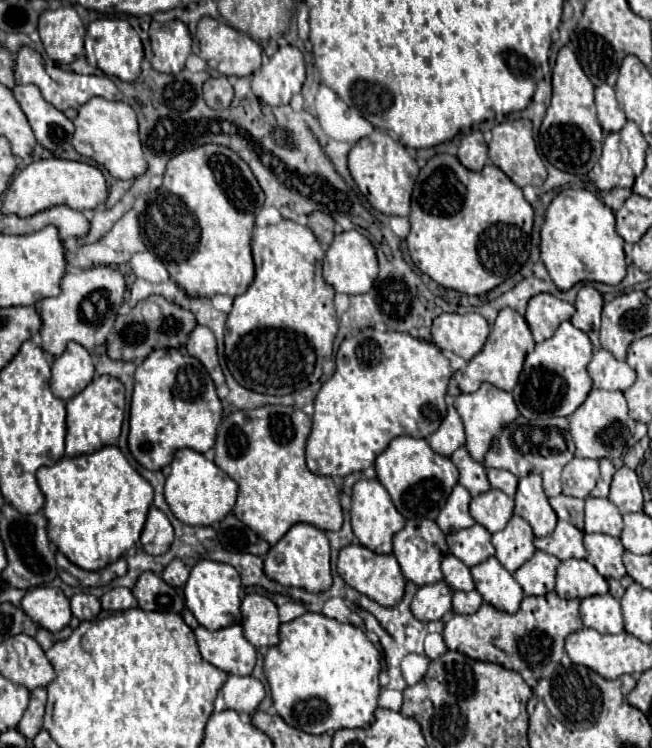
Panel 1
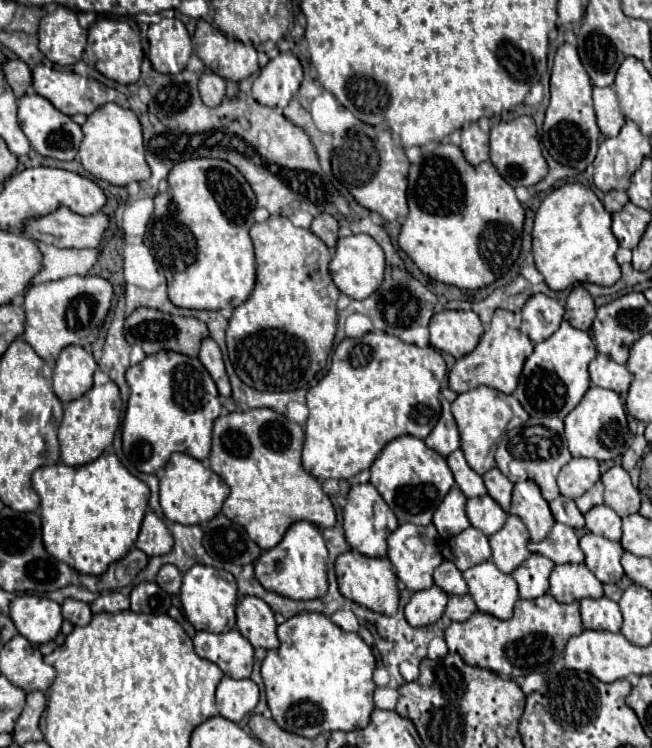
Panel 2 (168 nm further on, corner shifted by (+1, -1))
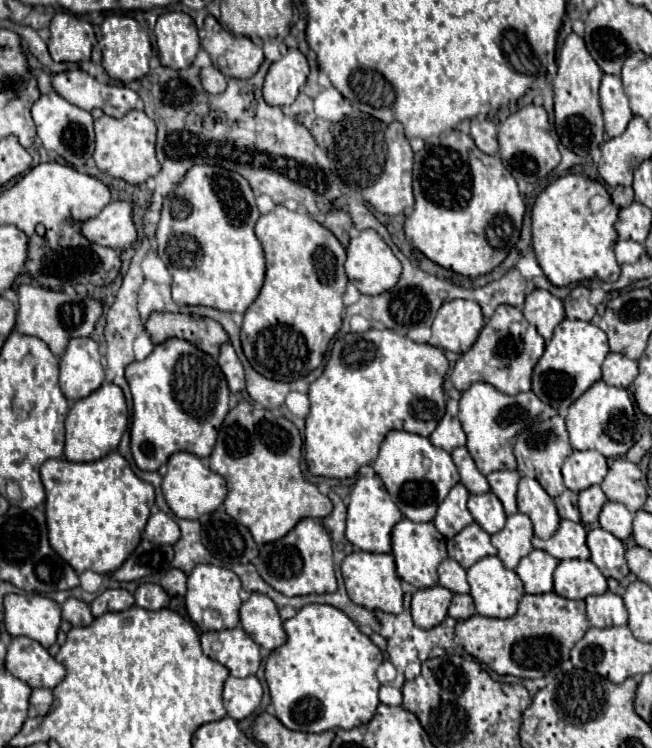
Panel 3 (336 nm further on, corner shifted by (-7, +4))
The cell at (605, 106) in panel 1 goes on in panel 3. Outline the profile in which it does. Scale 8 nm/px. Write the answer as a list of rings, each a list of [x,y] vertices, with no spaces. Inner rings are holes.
[[[604,74],[600,84],[600,106],[604,112],[608,136],[620,136],[632,120],[632,110],[628,104],[628,96],[624,94],[620,76]]]

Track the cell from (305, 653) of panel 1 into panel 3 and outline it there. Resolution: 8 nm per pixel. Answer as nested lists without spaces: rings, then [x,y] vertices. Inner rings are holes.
[[[328,604],[304,606],[294,618],[284,622],[284,630],[288,634],[286,644],[276,648],[266,660],[266,682],[276,718],[286,728],[304,732],[324,732],[334,728],[350,730],[368,724],[378,708],[380,682],[376,678],[376,670],[384,660],[380,648],[366,634],[362,634],[344,612]]]

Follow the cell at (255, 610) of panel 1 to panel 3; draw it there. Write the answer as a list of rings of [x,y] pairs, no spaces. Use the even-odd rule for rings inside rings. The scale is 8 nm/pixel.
[[[254,592],[242,604],[240,624],[256,644],[268,650],[280,648],[286,642],[286,632],[282,628],[278,608],[266,594]]]

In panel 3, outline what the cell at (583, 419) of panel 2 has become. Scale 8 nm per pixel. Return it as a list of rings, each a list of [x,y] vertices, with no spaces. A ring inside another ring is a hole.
[[[602,380],[592,384],[568,410],[566,416],[568,432],[570,432],[570,446],[574,450],[598,450],[606,458],[620,458],[624,456],[634,444],[634,428],[636,428],[636,414],[634,404],[624,388],[608,386]]]

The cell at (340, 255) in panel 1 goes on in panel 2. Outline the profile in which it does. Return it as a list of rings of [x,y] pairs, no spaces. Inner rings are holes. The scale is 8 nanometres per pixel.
[[[364,233],[338,239],[336,255],[330,261],[330,275],[344,295],[352,299],[366,299],[380,287],[380,281],[384,279],[384,251],[370,235]]]

